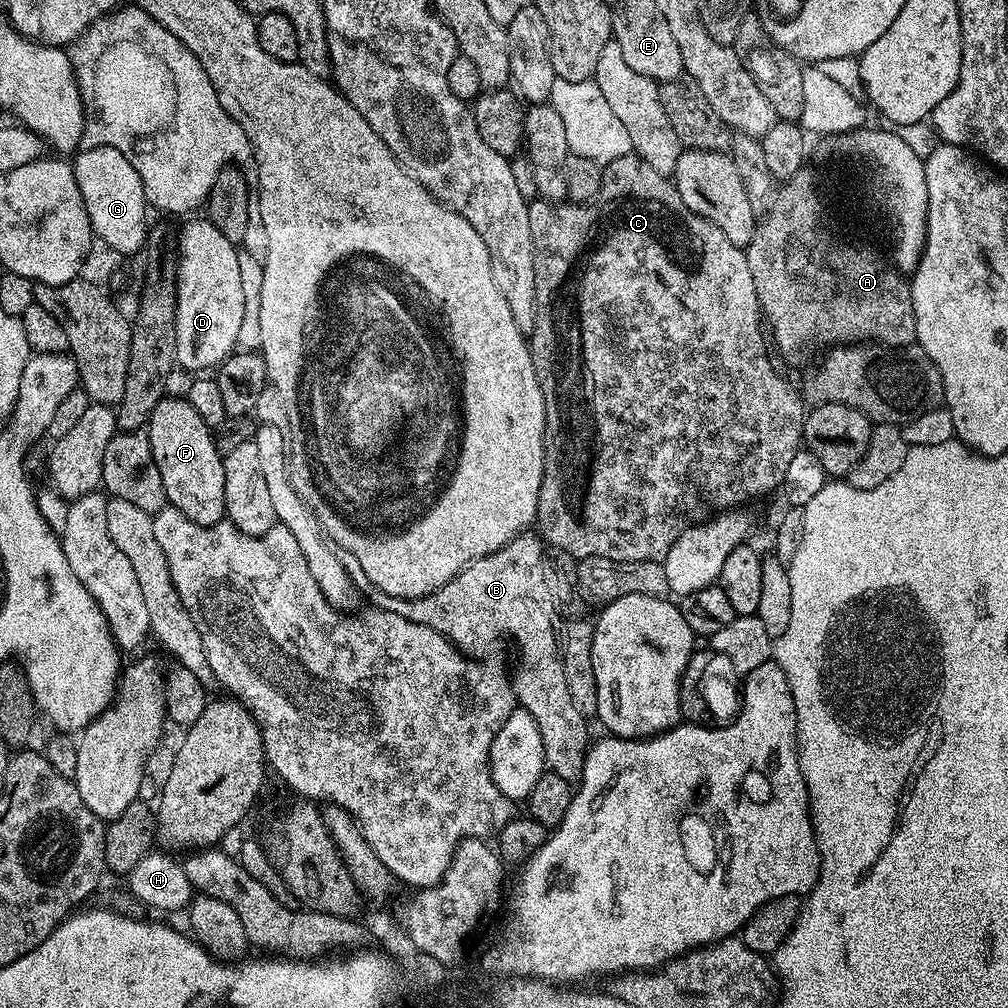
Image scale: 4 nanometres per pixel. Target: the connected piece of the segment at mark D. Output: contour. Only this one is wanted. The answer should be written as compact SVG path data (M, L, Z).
M188 218L178 232L178 278L176 279L176 363L182 369L188 372L196 372L192 374L204 374L209 370L215 369L228 356L232 355L237 347L236 339L238 338L238 330L242 327L242 310L246 310L246 302L242 302L242 282L238 271L238 248L237 245L231 244L225 236L218 230L218 226L214 226L206 218L200 220L192 220L196 218Z

